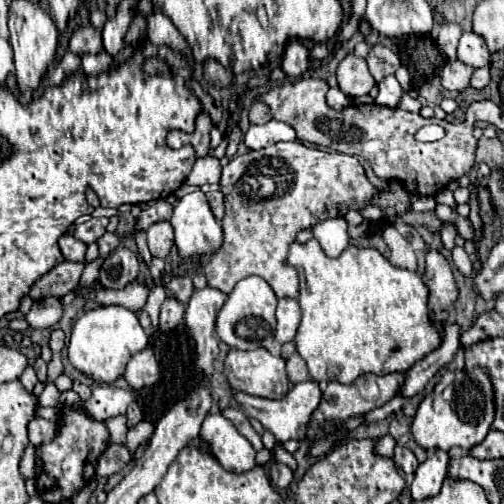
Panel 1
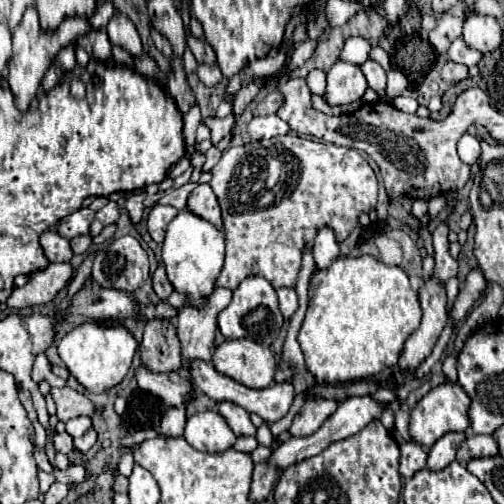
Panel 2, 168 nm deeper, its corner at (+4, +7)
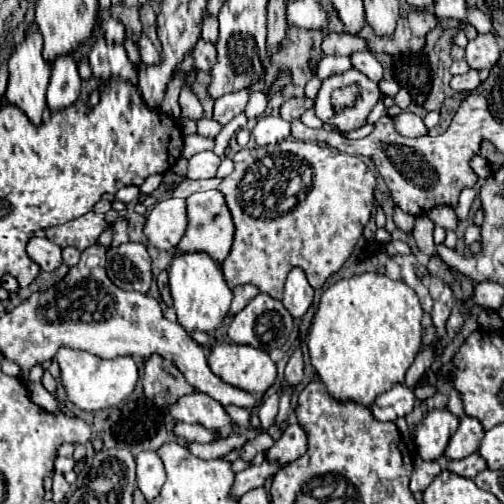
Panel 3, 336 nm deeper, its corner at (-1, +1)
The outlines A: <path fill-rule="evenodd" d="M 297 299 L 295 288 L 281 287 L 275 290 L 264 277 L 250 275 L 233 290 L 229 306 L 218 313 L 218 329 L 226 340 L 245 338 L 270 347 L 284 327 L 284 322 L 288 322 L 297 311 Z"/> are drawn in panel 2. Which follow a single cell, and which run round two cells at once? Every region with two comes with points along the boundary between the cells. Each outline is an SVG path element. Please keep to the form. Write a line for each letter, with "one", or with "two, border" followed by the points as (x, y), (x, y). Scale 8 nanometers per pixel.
A: two, border (276, 290), (277, 305), (285, 320)

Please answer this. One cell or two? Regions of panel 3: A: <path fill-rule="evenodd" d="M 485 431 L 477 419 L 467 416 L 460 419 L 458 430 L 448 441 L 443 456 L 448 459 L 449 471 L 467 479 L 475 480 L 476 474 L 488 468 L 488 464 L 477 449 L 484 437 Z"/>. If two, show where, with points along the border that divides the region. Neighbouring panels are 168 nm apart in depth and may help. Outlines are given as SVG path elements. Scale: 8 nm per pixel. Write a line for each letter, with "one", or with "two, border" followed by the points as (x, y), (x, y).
A: two, border (477, 450), (464, 458), (448, 462)

